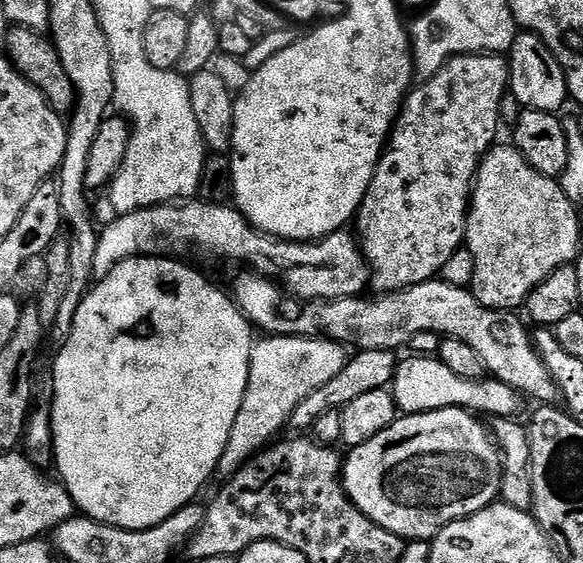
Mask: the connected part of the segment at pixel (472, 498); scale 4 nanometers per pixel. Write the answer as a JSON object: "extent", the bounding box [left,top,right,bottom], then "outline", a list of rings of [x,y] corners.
{"extent":[343,408,501,542],"outline":[[[458,408],[429,410],[426,413],[411,413],[398,416],[397,420],[391,423],[391,427],[379,431],[379,435],[375,435],[375,439],[371,439],[362,445],[354,445],[348,450],[349,457],[347,453],[343,461],[343,488],[345,496],[353,502],[355,507],[359,507],[359,511],[363,511],[363,515],[367,515],[388,533],[399,535],[406,542],[429,541],[437,536],[437,532],[444,525],[450,525],[453,521],[458,521],[483,511],[488,505],[494,504],[498,500],[501,491],[501,454],[497,448],[497,442],[491,436],[490,430],[486,426],[484,429],[477,421],[481,422],[469,410]]]}

